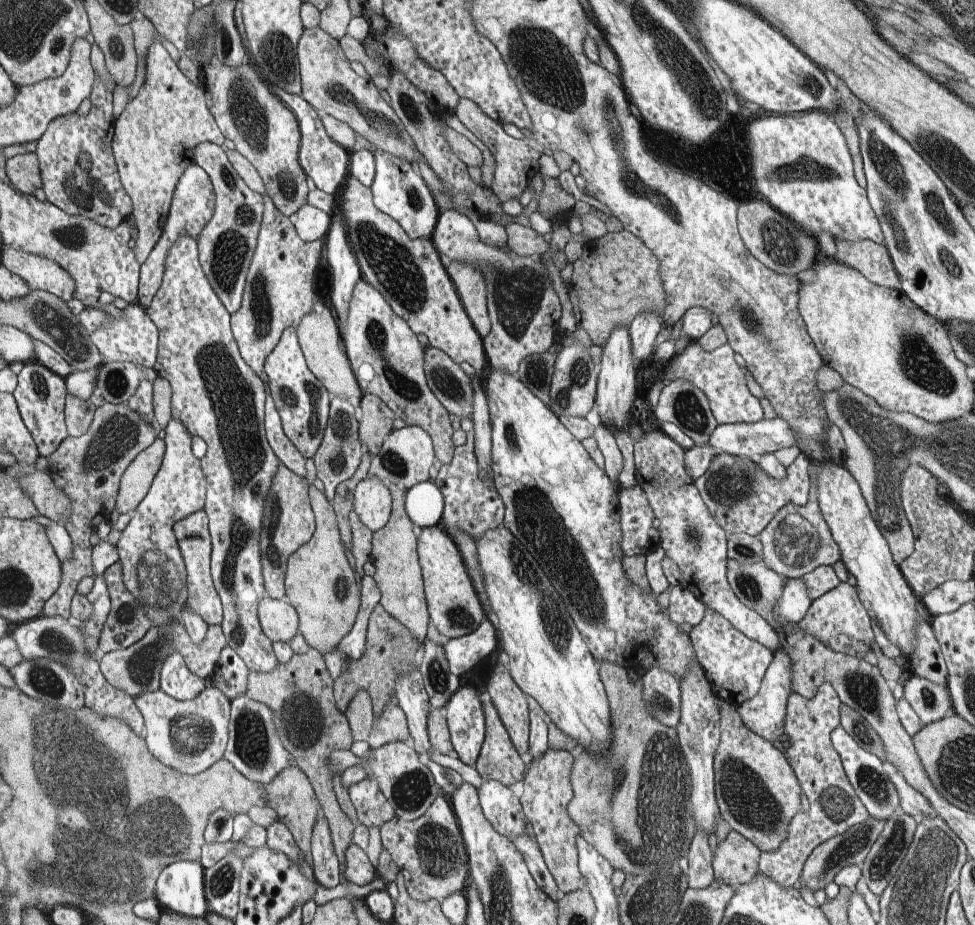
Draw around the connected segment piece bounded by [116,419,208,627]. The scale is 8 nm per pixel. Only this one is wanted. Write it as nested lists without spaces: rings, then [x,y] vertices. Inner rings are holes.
[[[170,419],[165,428],[165,453],[148,494],[140,501],[130,523],[117,542],[118,562],[123,564],[127,589],[143,604],[153,626],[180,621],[186,605],[186,569],[173,528],[179,520],[201,511],[205,506],[208,480],[201,459],[193,452],[193,436],[178,419]]]

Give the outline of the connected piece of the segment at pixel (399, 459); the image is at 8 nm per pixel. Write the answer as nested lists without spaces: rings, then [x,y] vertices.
[[[406,425],[401,429],[393,429],[382,444],[380,452],[372,456],[368,476],[392,483],[398,489],[410,491],[418,483],[428,481],[428,470],[434,464],[433,437],[421,426]]]

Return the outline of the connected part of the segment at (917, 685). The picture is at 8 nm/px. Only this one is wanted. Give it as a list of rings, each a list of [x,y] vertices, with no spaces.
[[[912,674],[903,687],[904,700],[914,709],[924,725],[954,712],[948,686],[945,689],[921,676]]]

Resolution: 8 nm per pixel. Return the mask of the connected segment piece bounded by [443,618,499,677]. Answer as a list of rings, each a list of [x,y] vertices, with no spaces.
[[[485,618],[480,627],[470,634],[449,639],[444,643],[451,671],[459,677],[492,654],[499,643],[497,629]]]

